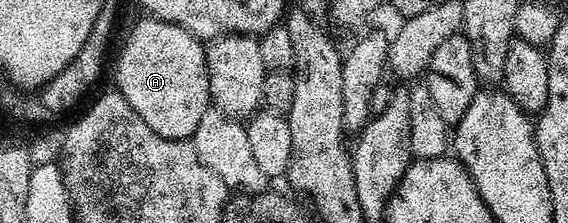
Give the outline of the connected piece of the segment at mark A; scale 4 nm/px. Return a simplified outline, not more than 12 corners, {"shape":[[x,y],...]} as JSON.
{"shape":[[142,16],[119,46],[116,92],[163,139],[211,108],[206,46]]}

